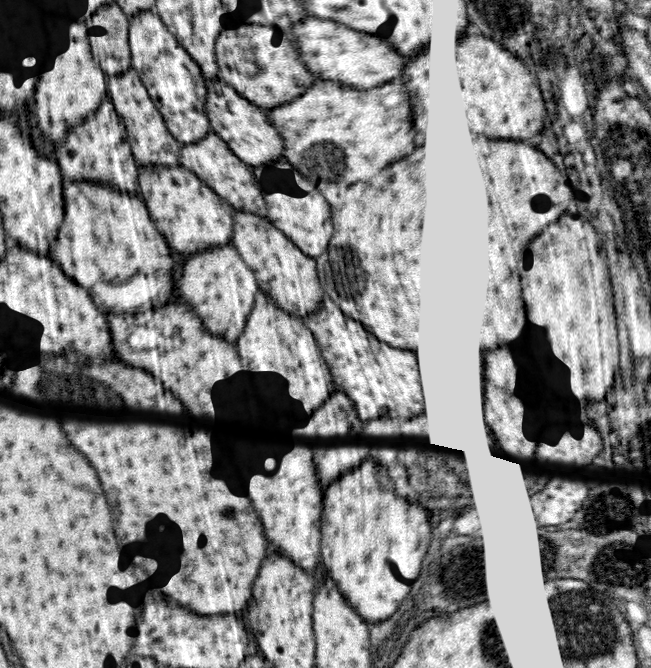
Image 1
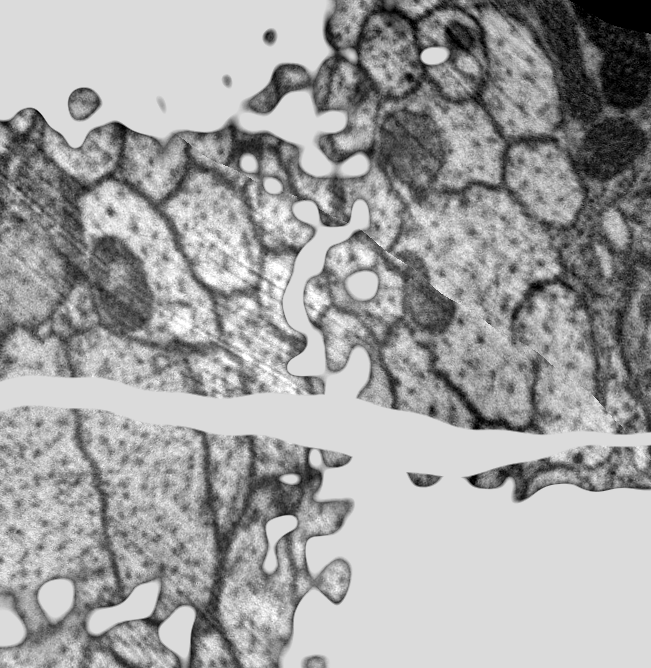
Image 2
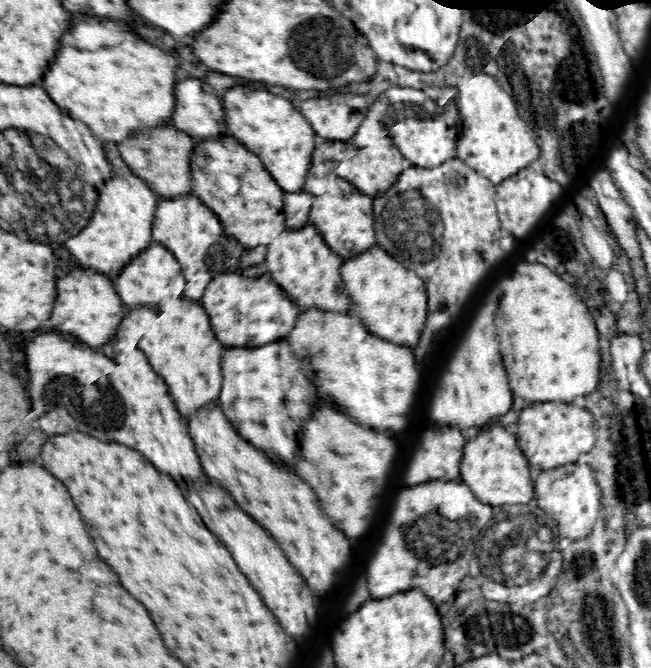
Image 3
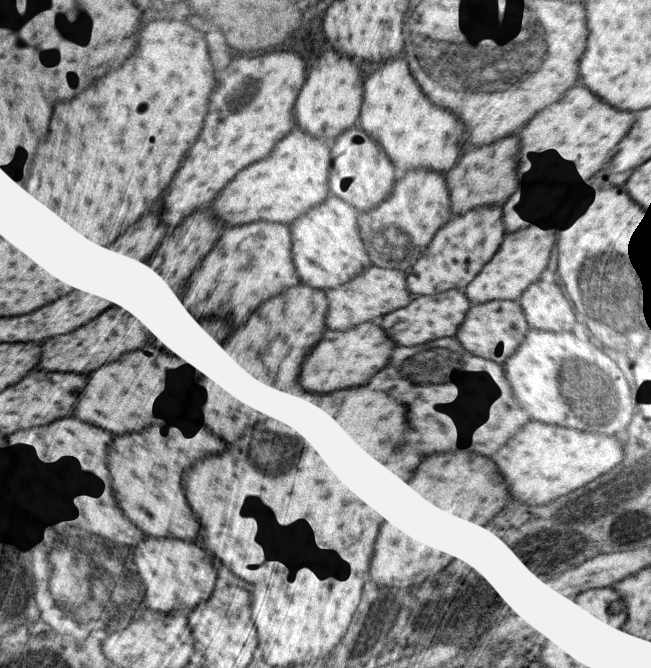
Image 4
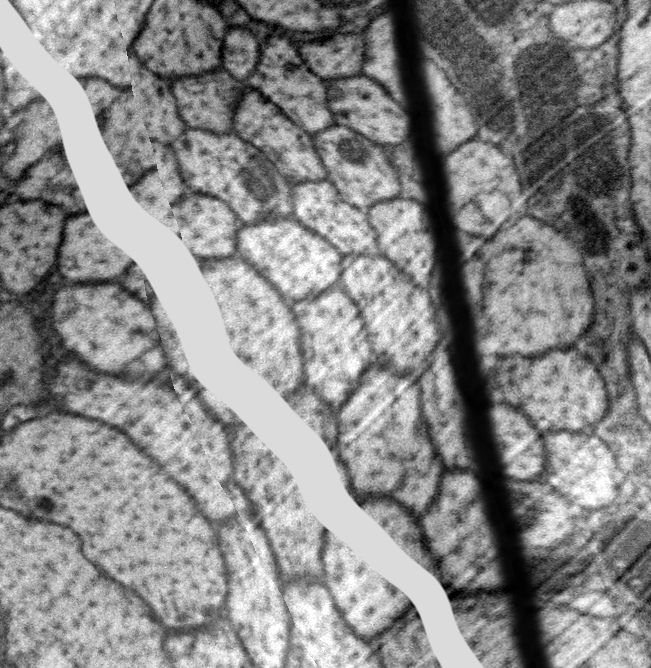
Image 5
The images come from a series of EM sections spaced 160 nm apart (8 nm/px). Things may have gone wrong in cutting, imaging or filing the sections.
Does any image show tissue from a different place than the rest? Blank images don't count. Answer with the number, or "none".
none

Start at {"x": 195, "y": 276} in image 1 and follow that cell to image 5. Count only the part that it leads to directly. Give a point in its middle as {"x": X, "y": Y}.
{"x": 337, "y": 356}

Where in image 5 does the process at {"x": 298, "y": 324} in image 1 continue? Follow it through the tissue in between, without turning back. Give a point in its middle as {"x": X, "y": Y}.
{"x": 380, "y": 431}

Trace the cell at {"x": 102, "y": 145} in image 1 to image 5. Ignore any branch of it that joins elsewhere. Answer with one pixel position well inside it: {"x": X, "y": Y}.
{"x": 202, "y": 223}

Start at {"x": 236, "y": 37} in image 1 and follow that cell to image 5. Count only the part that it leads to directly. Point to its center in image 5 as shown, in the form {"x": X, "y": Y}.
{"x": 361, "y": 106}

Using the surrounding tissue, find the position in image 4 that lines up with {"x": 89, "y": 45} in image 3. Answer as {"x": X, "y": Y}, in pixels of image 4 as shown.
{"x": 628, "y": 116}

